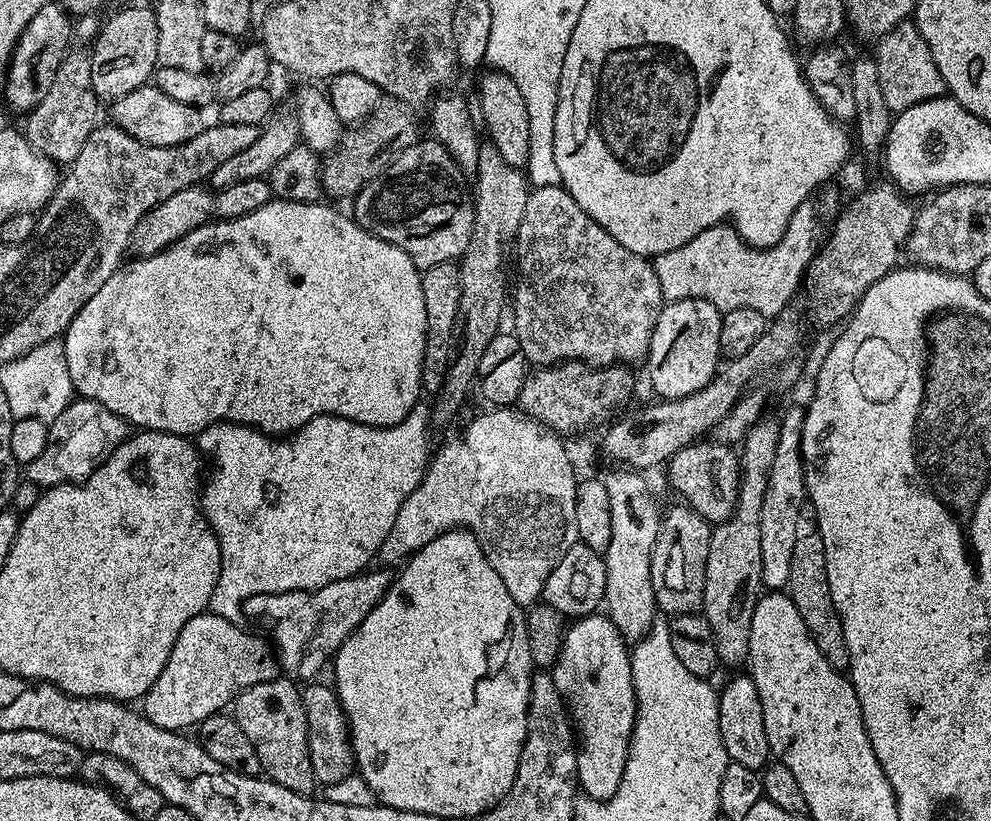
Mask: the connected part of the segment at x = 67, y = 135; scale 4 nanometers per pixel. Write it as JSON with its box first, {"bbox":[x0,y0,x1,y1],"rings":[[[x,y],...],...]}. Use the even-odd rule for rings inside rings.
{"bbox":[22,50,98,166],"rings":[[[69,50],[64,55],[62,66],[58,66],[58,74],[54,74],[50,94],[46,94],[46,98],[42,98],[42,102],[27,113],[25,120],[28,121],[22,125],[23,134],[33,148],[60,166],[71,165],[72,160],[78,158],[78,150],[82,150],[86,138],[90,138],[92,131],[98,127],[92,58],[87,51],[76,51]]]}

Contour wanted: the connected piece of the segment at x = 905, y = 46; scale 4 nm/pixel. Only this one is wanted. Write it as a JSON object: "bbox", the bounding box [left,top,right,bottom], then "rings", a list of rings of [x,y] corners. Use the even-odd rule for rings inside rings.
{"bbox":[874,19,946,114],"rings":[[[911,19],[903,20],[879,37],[880,44],[874,49],[878,78],[882,81],[882,95],[893,114],[898,114],[910,106],[918,106],[918,102],[932,100],[935,96],[945,95],[946,89],[942,74],[938,74],[938,66],[930,54],[930,46],[922,38],[915,23]]]}

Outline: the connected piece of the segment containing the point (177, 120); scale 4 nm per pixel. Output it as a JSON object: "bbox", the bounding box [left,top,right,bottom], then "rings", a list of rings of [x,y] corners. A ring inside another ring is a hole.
{"bbox":[111,82,206,146],"rings":[[[149,82],[138,90],[130,90],[130,94],[122,94],[122,98],[111,101],[111,123],[118,125],[126,134],[138,138],[138,142],[150,146],[178,146],[190,142],[190,138],[198,138],[206,127],[205,113],[186,102],[178,102],[162,94],[155,83]]]}

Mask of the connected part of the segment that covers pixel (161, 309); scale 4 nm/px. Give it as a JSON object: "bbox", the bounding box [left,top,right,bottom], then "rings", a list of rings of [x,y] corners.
{"bbox":[62,198,426,438],"rings":[[[273,198],[266,206],[262,206],[245,216],[216,218],[207,224],[198,226],[194,230],[190,230],[190,234],[178,238],[178,242],[171,244],[165,252],[133,259],[133,264],[125,263],[110,278],[106,278],[106,282],[102,282],[98,294],[94,294],[94,298],[90,298],[90,302],[86,302],[86,306],[82,306],[82,310],[78,310],[74,322],[70,322],[70,326],[64,332],[62,339],[66,350],[66,366],[70,370],[70,382],[73,389],[85,400],[99,400],[102,406],[106,406],[106,410],[118,414],[123,420],[127,420],[129,425],[135,426],[137,429],[150,432],[169,432],[175,436],[189,438],[199,437],[205,428],[209,428],[211,424],[221,422],[247,424],[250,428],[257,428],[259,432],[267,432],[269,436],[277,438],[283,438],[295,432],[296,429],[301,428],[306,422],[310,422],[315,416],[341,416],[347,420],[353,420],[359,424],[374,426],[375,428],[389,428],[398,422],[402,422],[402,418],[406,418],[417,407],[416,399],[422,396],[420,379],[422,378],[422,358],[426,346],[426,302],[422,302],[421,269],[414,266],[414,262],[401,248],[378,238],[373,232],[367,232],[361,224],[356,223],[351,215],[343,216],[338,209],[331,208],[330,205],[324,203],[309,202],[303,204],[297,200],[277,200]]]}

